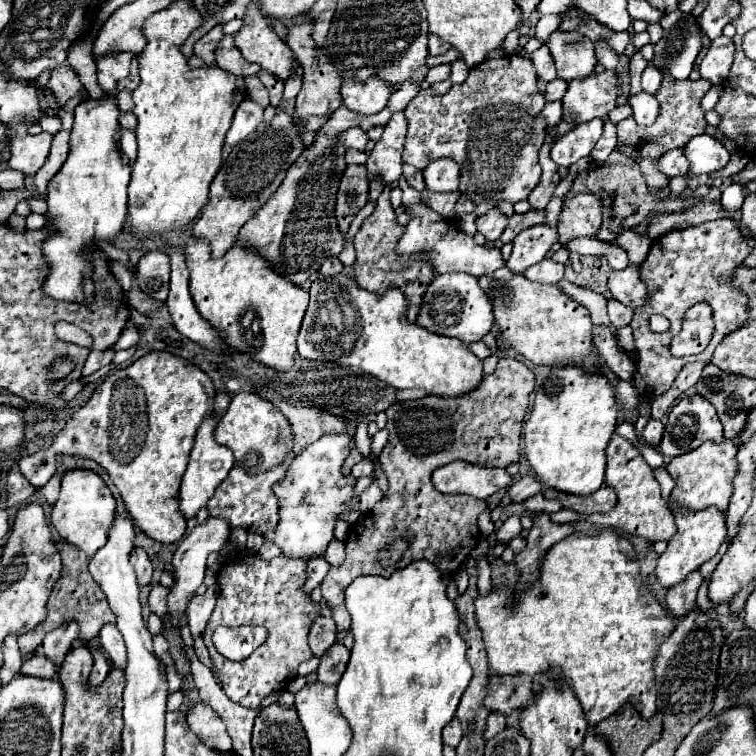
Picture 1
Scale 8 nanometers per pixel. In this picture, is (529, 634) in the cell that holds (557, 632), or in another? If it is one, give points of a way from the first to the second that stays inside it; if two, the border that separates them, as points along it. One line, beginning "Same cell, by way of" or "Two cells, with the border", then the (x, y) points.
Same cell, by way of (537, 638)

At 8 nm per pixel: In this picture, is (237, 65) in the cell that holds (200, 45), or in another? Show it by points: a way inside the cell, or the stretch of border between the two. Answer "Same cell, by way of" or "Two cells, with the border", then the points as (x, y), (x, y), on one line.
Two cells, with the border (216, 65), (216, 51), (218, 45), (224, 40), (224, 37), (227, 34)

